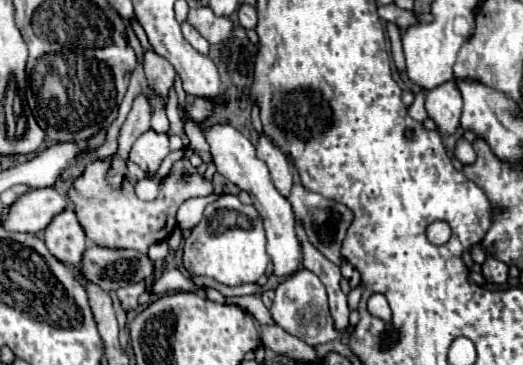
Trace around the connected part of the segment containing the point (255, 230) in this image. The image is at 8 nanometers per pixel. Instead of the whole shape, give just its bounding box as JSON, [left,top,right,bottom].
[183,195,269,287]

